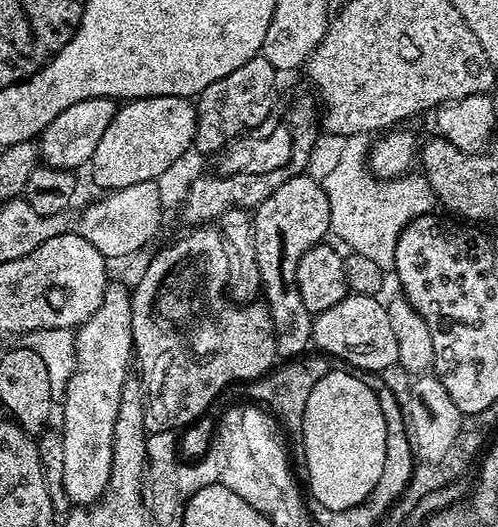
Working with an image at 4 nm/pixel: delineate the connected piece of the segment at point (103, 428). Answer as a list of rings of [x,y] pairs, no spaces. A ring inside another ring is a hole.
[[[109,282],[104,300],[85,323],[75,328],[76,370],[63,384],[64,424],[58,427],[62,437],[62,481],[69,500],[76,505],[95,503],[108,487],[114,449],[114,421],[118,421],[118,405],[122,401],[124,383],[130,378],[128,362],[134,359],[131,339],[131,297],[127,286]]]

